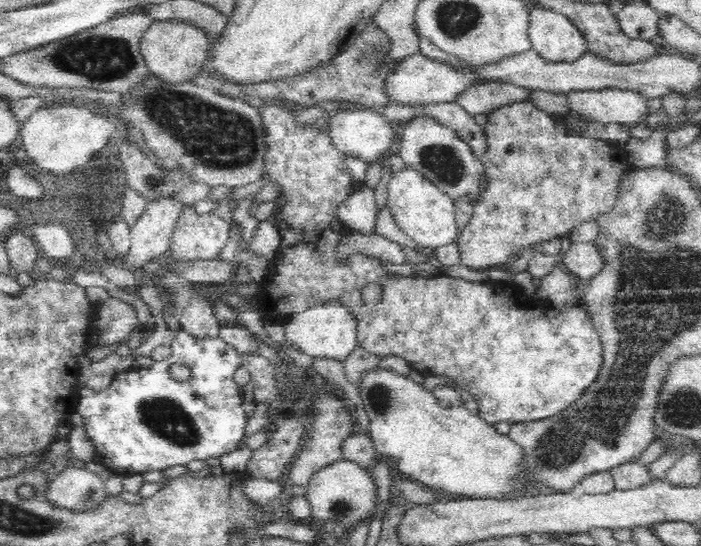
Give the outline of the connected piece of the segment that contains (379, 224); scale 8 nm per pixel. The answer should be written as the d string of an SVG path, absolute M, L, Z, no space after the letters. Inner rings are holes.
M384 205L378 214L376 214L375 233L389 239L392 242L400 244L402 247L409 247L418 253L423 254L427 259L437 259L436 250L433 248L423 247L417 244L404 233L395 221L393 214L390 214L390 207Z

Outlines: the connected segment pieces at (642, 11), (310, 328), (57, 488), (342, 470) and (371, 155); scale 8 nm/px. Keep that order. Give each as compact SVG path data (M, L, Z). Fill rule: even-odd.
M644 1L626 3L613 13L622 32L634 40L653 42L659 37L660 14Z
M340 302L320 303L311 310L302 311L284 322L285 346L311 356L313 360L339 360L344 362L357 346L357 322Z
M78 467L62 471L46 490L46 497L50 497L54 505L74 511L100 505L107 494L104 480L98 474Z
M342 458L320 469L312 476L308 488L306 497L310 499L312 514L322 523L331 521L331 525L337 523L350 530L373 520L378 510L378 484L374 481L371 468L352 460Z
M358 107L355 110L333 112L325 128L338 149L367 163L380 162L382 158L386 160L390 148L395 144L396 133L390 121L384 115L370 111L370 108Z

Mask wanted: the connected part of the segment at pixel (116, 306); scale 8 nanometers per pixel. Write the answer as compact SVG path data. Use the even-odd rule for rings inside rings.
M115 297L102 304L96 327L99 333L96 344L102 346L127 341L142 332L136 308Z

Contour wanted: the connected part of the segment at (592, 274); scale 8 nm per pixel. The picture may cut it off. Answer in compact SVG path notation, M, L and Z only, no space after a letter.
M593 243L573 244L567 254L559 258L564 261L568 271L578 275L581 279L594 279L605 270L605 259L602 252Z

